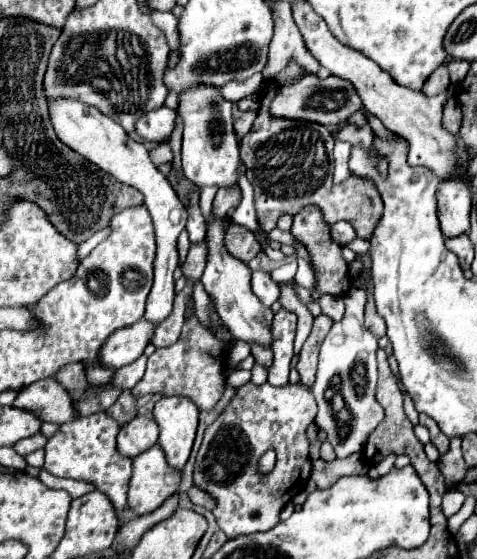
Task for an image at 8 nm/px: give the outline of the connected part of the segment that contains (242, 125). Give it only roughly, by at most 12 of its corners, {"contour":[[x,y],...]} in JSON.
{"contour":[[242,112],[234,122],[238,142],[250,131],[257,113]]}

